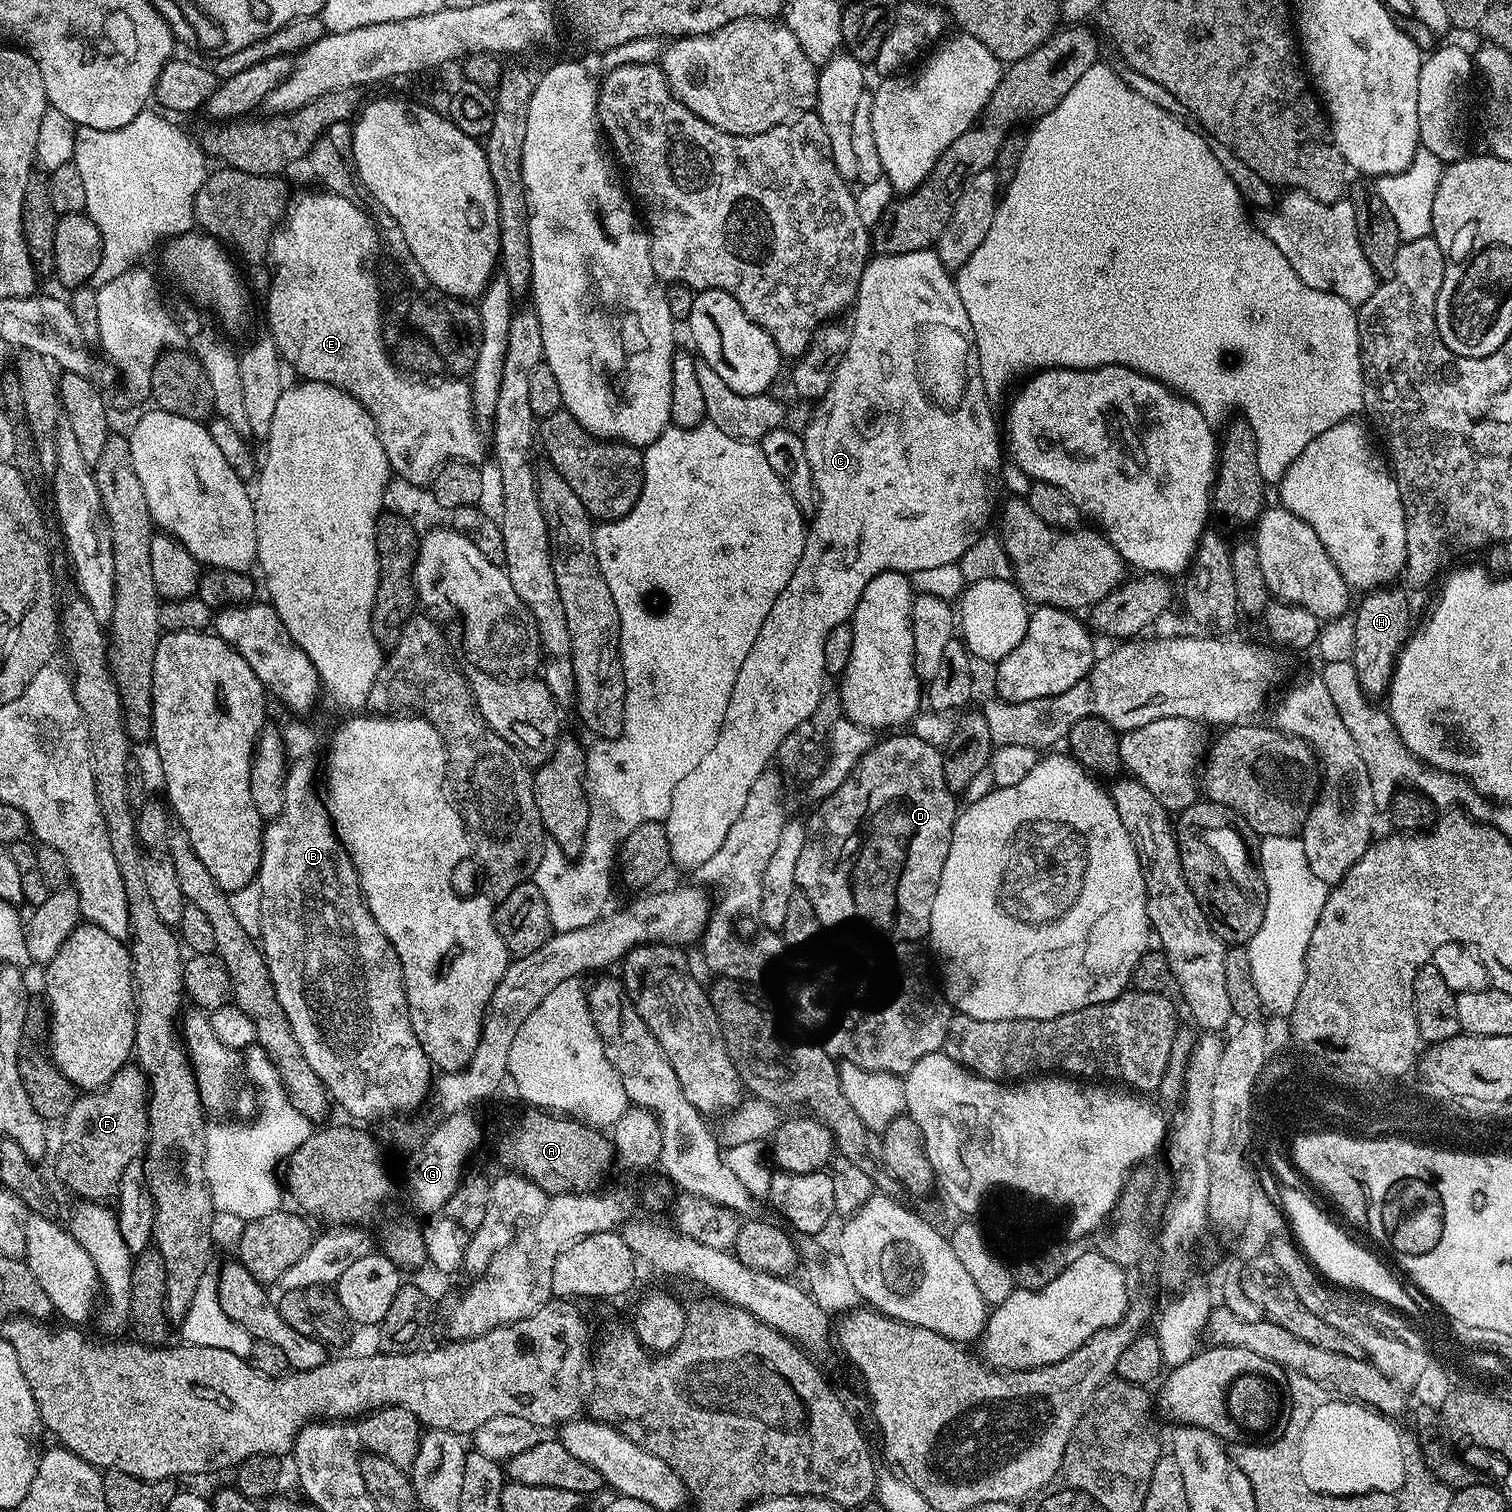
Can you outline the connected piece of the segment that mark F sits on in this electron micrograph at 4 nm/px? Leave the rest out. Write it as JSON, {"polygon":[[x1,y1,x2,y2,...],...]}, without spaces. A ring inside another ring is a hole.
{"polygon":[[125,1066,105,1088,81,1095,62,1121,60,1153,56,1156,56,1176,84,1202,108,1202,117,1195,126,1166,137,1161,148,1143,148,1081,139,1067]]}

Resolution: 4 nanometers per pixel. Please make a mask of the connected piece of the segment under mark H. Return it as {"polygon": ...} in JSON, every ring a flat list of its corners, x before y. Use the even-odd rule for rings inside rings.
{"polygon":[[1397,586,1373,588,1354,608,1354,654,1352,665,1358,670,1358,682,1370,698,1383,697,1387,693,1400,649,1410,635,1408,628,1408,596]]}

